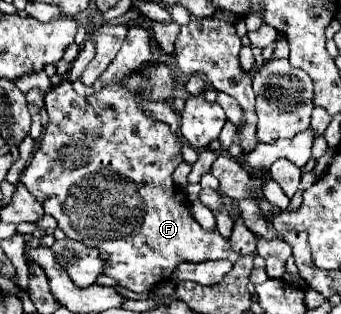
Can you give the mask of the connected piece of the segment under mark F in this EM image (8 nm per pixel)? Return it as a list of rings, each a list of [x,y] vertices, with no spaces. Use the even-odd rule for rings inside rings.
[[[147,62],[147,68],[139,76],[127,76],[127,84],[111,84],[91,96],[79,96],[71,80],[63,80],[59,86],[47,92],[45,110],[49,124],[41,144],[37,144],[31,162],[21,174],[21,182],[43,202],[47,214],[51,214],[67,238],[85,242],[93,240],[99,248],[101,260],[109,266],[103,274],[115,278],[121,286],[133,292],[147,292],[155,284],[169,280],[173,270],[181,262],[207,262],[207,260],[231,260],[239,256],[231,250],[229,238],[223,238],[217,230],[205,232],[189,212],[187,196],[181,192],[171,174],[181,158],[181,148],[175,142],[169,124],[147,116],[137,102],[159,102],[171,98],[177,86],[175,70],[165,62]]]

